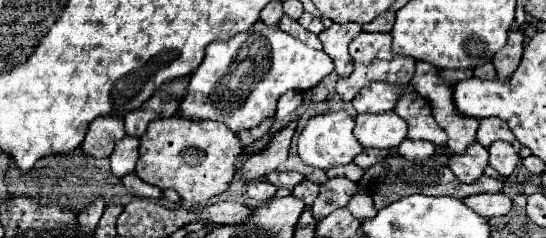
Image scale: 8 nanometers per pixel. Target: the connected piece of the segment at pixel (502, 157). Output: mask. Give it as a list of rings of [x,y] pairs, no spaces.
[[[495,141],[491,147],[489,147],[489,165],[503,177],[509,177],[517,163],[521,161],[521,157],[517,155],[517,151],[513,149],[513,145],[505,143],[505,141]]]

